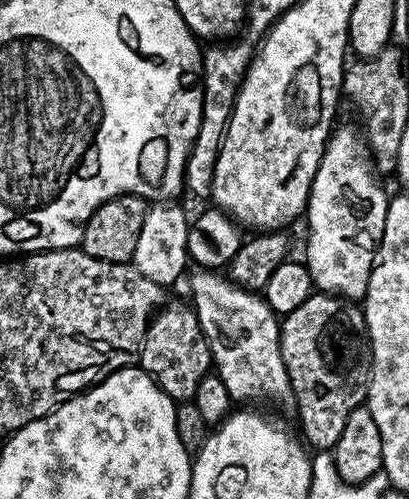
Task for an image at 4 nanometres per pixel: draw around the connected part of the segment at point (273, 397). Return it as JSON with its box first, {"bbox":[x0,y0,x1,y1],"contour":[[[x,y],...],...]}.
{"bbox":[189,269,296,412],"contour":[[[198,269],[195,270],[195,272],[194,276],[192,276],[193,274],[189,276],[189,279],[191,278],[190,295],[194,298],[194,300],[192,300],[192,306],[198,315],[200,329],[204,333],[204,337],[210,346],[210,357],[213,370],[220,377],[220,381],[224,381],[224,389],[228,389],[231,400],[238,405],[262,405],[258,403],[275,403],[280,410],[293,412],[296,408],[296,397],[292,393],[292,381],[288,381],[288,369],[284,369],[284,357],[280,353],[280,333],[282,332],[282,329],[279,316],[269,307],[261,294],[246,290],[244,287],[239,287],[225,274],[219,273],[214,269]]]}

